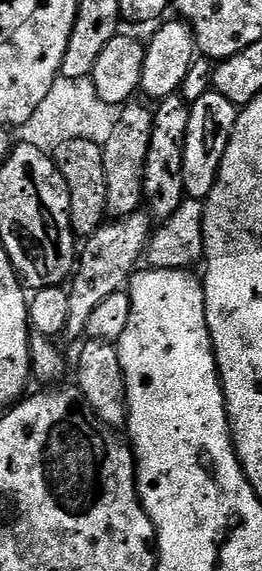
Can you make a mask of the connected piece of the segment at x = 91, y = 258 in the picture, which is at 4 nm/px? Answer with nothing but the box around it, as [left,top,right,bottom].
[64,211,152,337]

